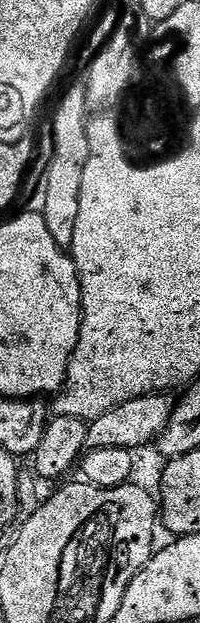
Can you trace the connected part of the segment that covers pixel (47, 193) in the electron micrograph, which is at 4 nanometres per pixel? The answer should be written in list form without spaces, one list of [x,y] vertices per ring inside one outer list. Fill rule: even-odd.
[[[77,84],[66,94],[53,124],[53,152],[43,192],[41,213],[47,230],[51,232],[57,246],[70,249],[74,242],[76,217],[79,216],[79,197],[83,182],[84,169],[90,160],[90,141],[87,140],[89,105],[88,90]]]

